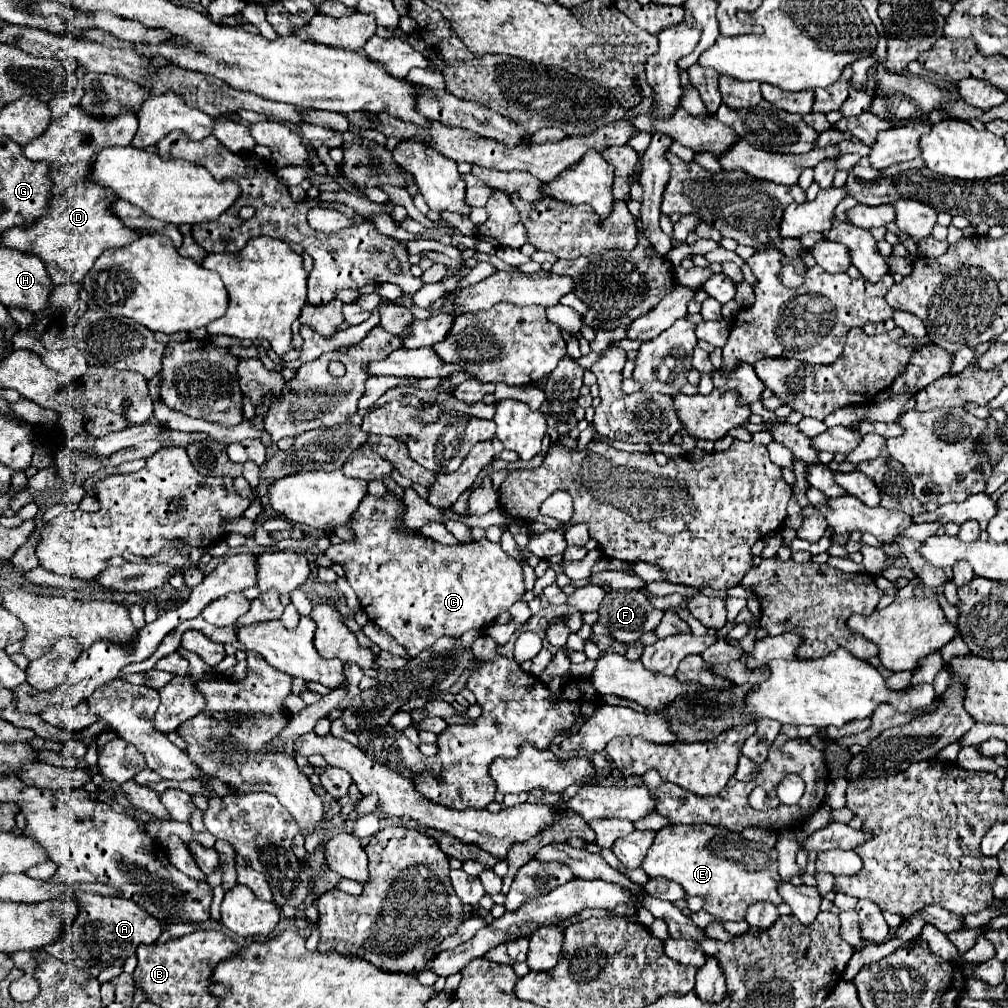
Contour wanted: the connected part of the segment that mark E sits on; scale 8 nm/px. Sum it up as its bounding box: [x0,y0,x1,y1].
[640,824,782,920]

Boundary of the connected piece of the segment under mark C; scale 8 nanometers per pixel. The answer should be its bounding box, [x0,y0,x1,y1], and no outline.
[324,492,526,658]

